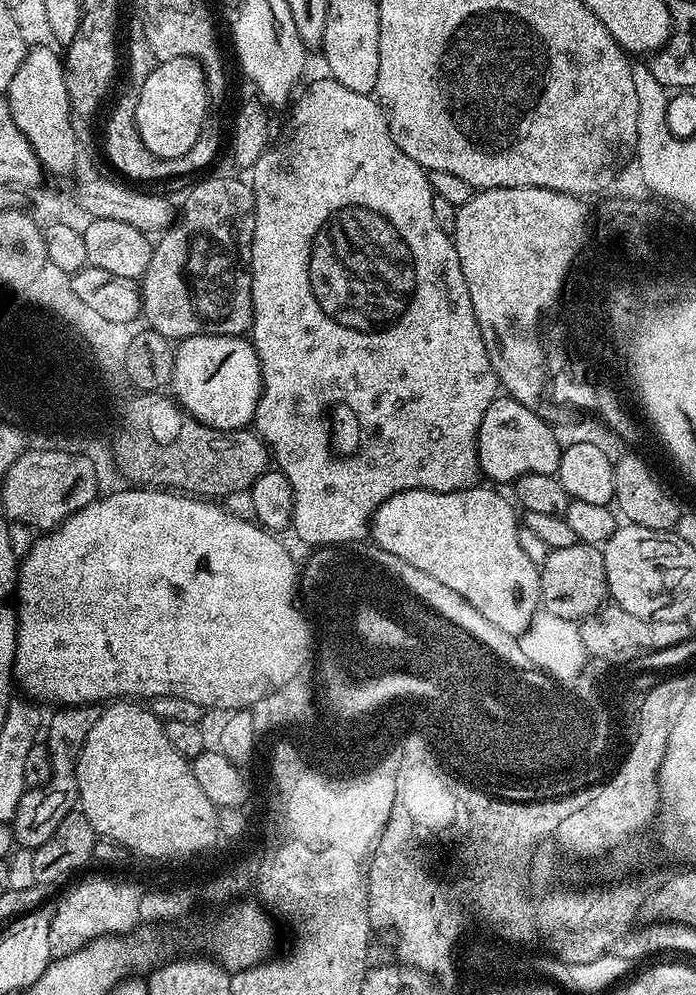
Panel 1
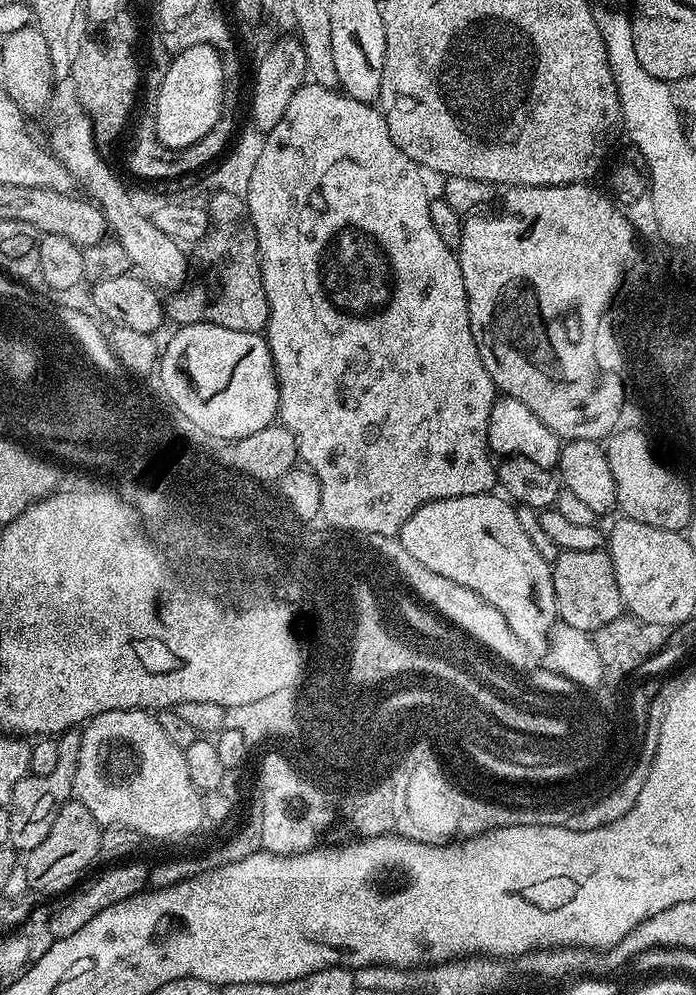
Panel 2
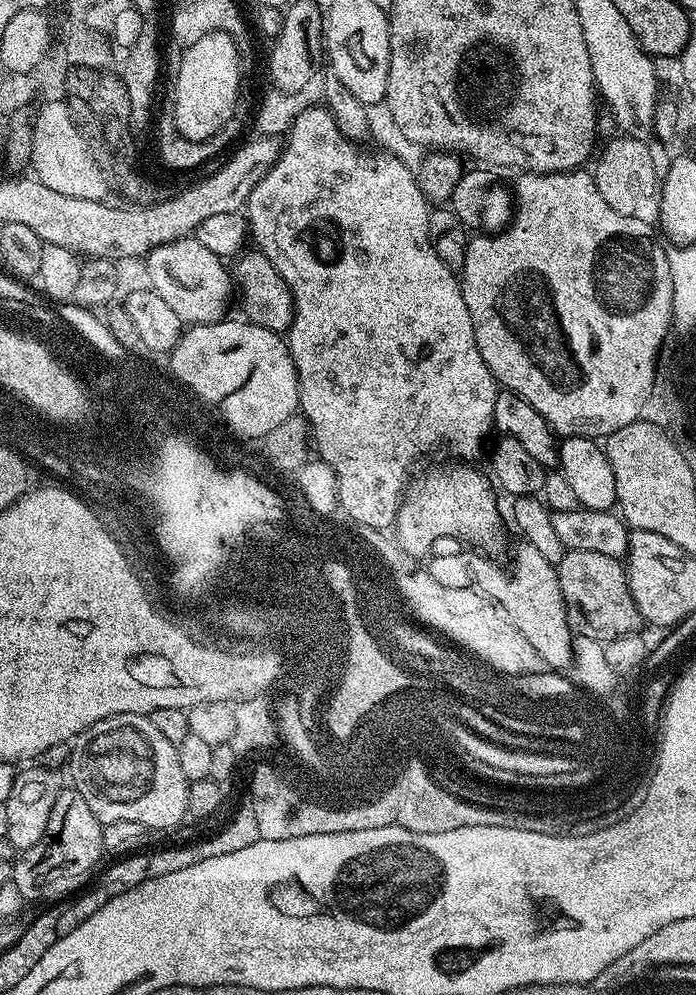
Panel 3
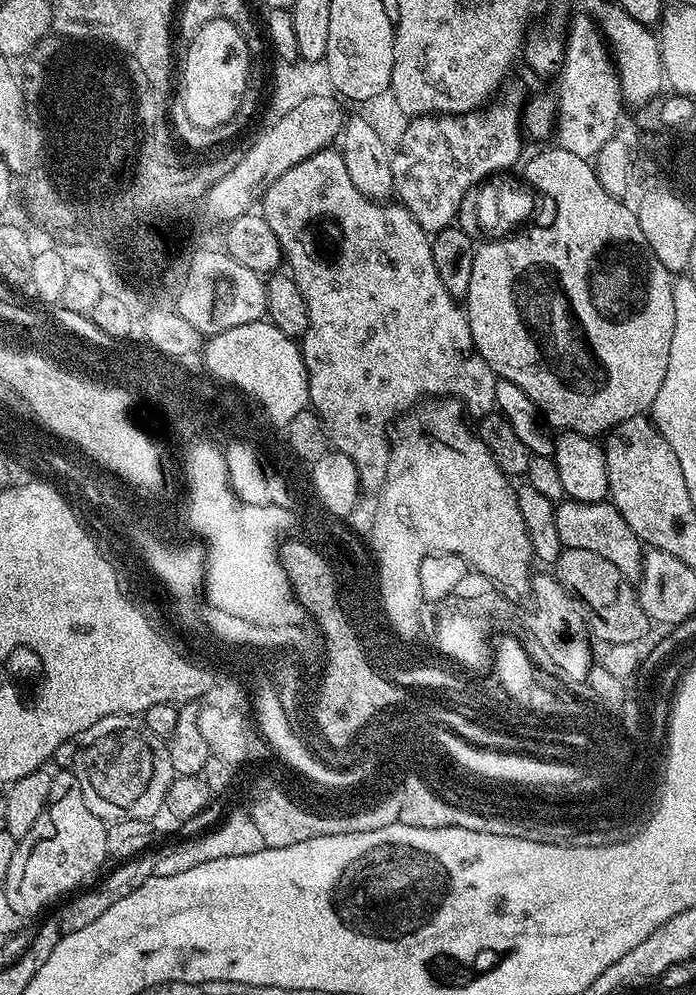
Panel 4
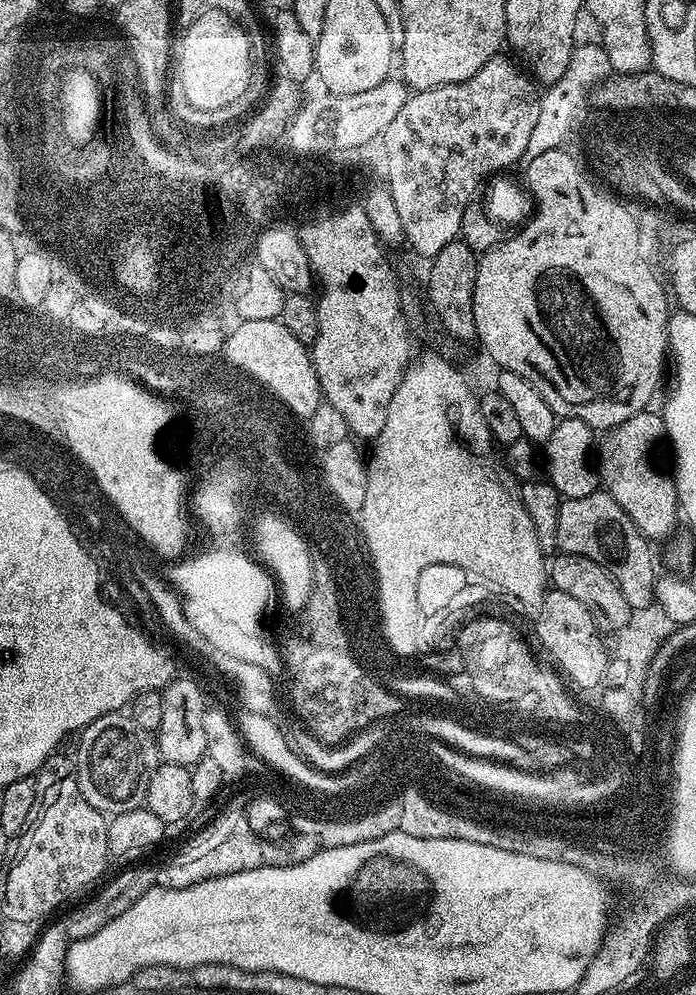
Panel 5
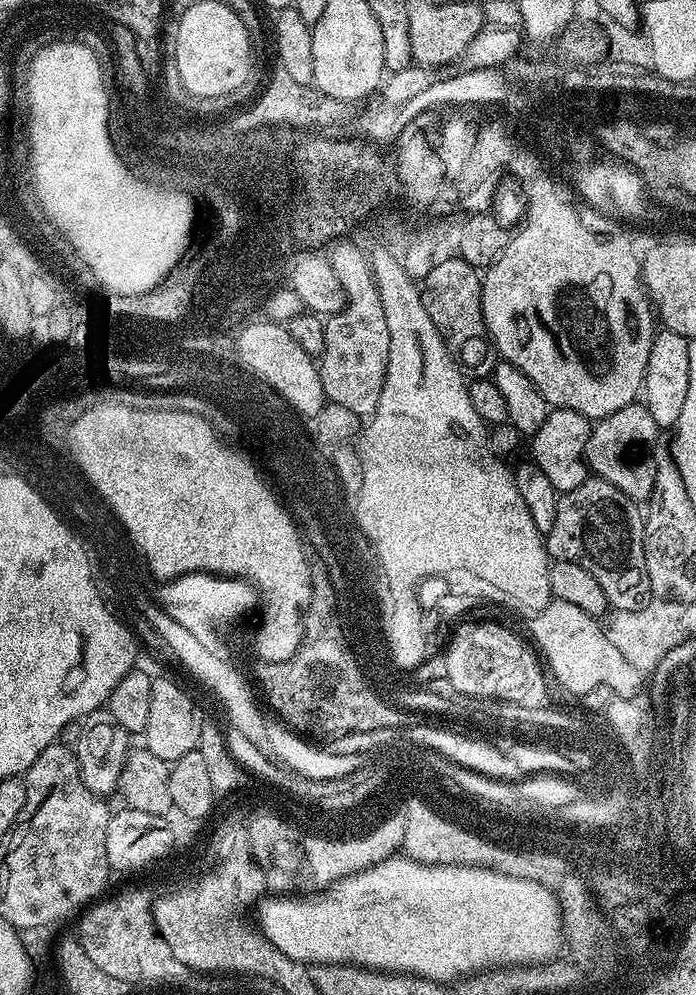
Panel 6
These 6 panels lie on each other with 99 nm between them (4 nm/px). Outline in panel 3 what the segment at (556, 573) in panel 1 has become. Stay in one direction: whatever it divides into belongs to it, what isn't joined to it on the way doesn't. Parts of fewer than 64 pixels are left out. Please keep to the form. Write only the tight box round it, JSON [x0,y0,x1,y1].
[556,550,646,642]

